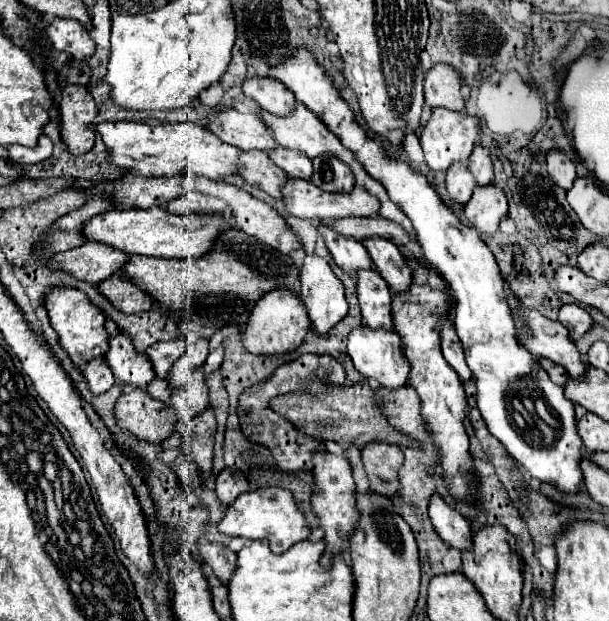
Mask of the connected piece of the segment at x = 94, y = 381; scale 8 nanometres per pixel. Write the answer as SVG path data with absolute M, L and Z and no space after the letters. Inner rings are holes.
M100 358L100 360L90 360L90 362L82 368L82 374L84 374L84 378L88 380L90 390L92 390L94 394L106 392L106 390L108 390L110 386L114 386L114 382L116 382L116 378L114 378L114 374L112 374L112 370L110 370L110 366L106 364L104 358Z

